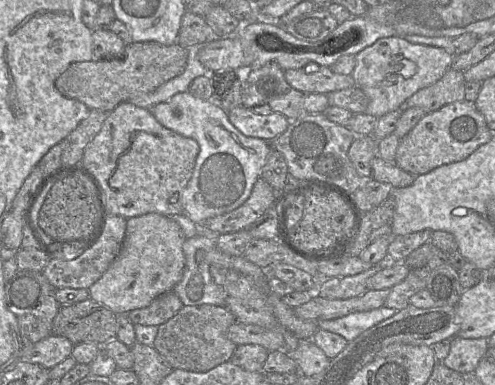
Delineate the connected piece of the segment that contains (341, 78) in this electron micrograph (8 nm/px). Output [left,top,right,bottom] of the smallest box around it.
[284,67,355,94]

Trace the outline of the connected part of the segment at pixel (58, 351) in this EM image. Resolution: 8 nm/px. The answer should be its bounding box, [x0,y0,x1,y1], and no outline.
[20,334,74,369]

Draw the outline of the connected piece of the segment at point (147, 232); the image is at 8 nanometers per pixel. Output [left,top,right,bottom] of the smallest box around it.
[88,213,185,314]

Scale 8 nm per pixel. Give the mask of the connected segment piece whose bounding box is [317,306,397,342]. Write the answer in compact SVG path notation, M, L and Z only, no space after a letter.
M386 306L362 312L354 312L334 320L320 320L320 330L329 331L342 336L348 342L364 331L395 315L397 310Z

